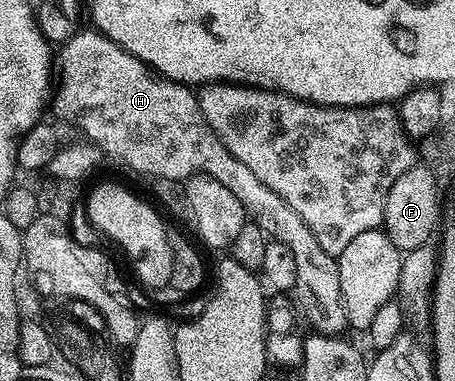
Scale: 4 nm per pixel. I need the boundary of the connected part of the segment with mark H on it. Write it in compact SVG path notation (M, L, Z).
M96 29L78 30L77 34L72 35L67 42L60 44L59 47L59 71L61 67L61 84L55 87L55 103L57 99L57 107L69 119L78 119L81 127L85 130L84 138L92 143L94 147L105 151L117 163L122 163L125 167L130 167L133 171L138 171L141 175L149 175L150 180L157 178L171 178L180 181L188 180L190 175L200 173L209 175L215 181L219 181L219 185L223 185L232 195L239 200L239 205L243 205L245 210L245 218L250 223L259 225L259 229L263 229L263 233L268 235L270 240L275 243L287 245L287 249L291 249L291 253L295 253L295 285L293 286L292 298L297 298L296 306L299 308L300 314L305 314L307 322L313 326L312 330L318 335L328 335L330 337L344 336L347 331L349 322L347 321L347 313L343 309L343 293L339 289L339 265L337 264L337 256L327 253L327 249L323 249L323 245L319 245L319 241L315 241L315 233L311 233L311 229L307 229L307 225L303 225L303 217L299 217L299 213L295 213L295 209L291 209L291 205L287 205L287 201L283 201L283 197L279 197L279 193L275 193L273 189L267 189L267 185L263 185L263 181L259 181L259 177L255 177L255 173L251 173L251 169L247 169L247 165L243 165L243 161L239 161L239 157L231 157L231 153L227 149L227 145L223 145L223 141L219 141L217 134L211 129L211 125L207 125L207 121L201 112L201 106L194 94L186 84L176 83L170 79L165 79L161 75L154 73L143 61L139 61L139 57L135 57L131 53L119 46L115 41L111 41L106 35L101 34Z

